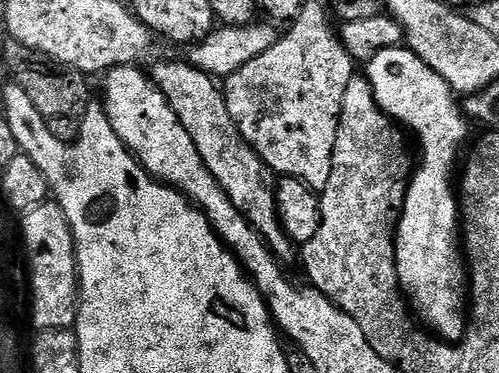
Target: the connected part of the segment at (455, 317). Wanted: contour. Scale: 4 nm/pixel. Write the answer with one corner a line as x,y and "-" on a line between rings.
405,46
380,50
380,54
376,54
369,64
365,65
364,75
372,86
374,101
379,108
403,129
411,128
422,143
422,165
419,168
417,165
413,169
410,183
400,204
398,226
394,236
394,270
399,285
408,300
410,296
411,302
418,307
419,314
439,332
437,335
443,341
457,342
466,333
468,323
468,268
464,263
459,241
456,239
456,233
460,228
456,165
459,163
458,151
466,140
467,117
460,107
459,97
454,89
448,86
448,82
444,82
440,74
433,72
415,52

